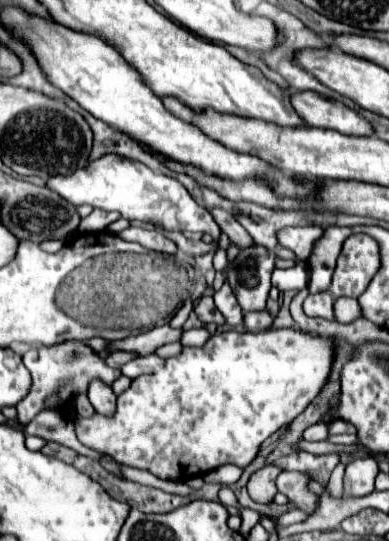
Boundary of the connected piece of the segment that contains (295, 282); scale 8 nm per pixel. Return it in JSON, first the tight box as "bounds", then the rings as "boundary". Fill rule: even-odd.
{"bounds":[272,262,310,292],"boundary":[[[300,262],[298,266],[292,266],[288,270],[276,270],[272,274],[272,286],[276,286],[280,292],[286,290],[302,290],[308,286],[310,274],[306,268],[306,262]]]}

